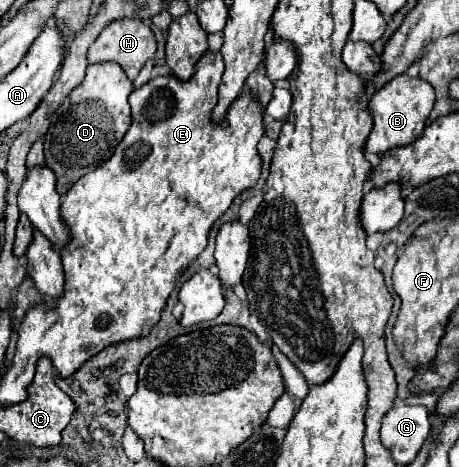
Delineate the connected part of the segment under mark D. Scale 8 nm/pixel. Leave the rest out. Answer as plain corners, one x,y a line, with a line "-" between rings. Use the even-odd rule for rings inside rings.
94,63
86,67
86,79
82,85
72,89
62,107
50,117
44,153
46,165
58,177
56,187
60,195
66,195
84,173
96,169
108,159
108,155
112,155
132,121
128,105
130,93
132,81
124,75
124,69
118,63

